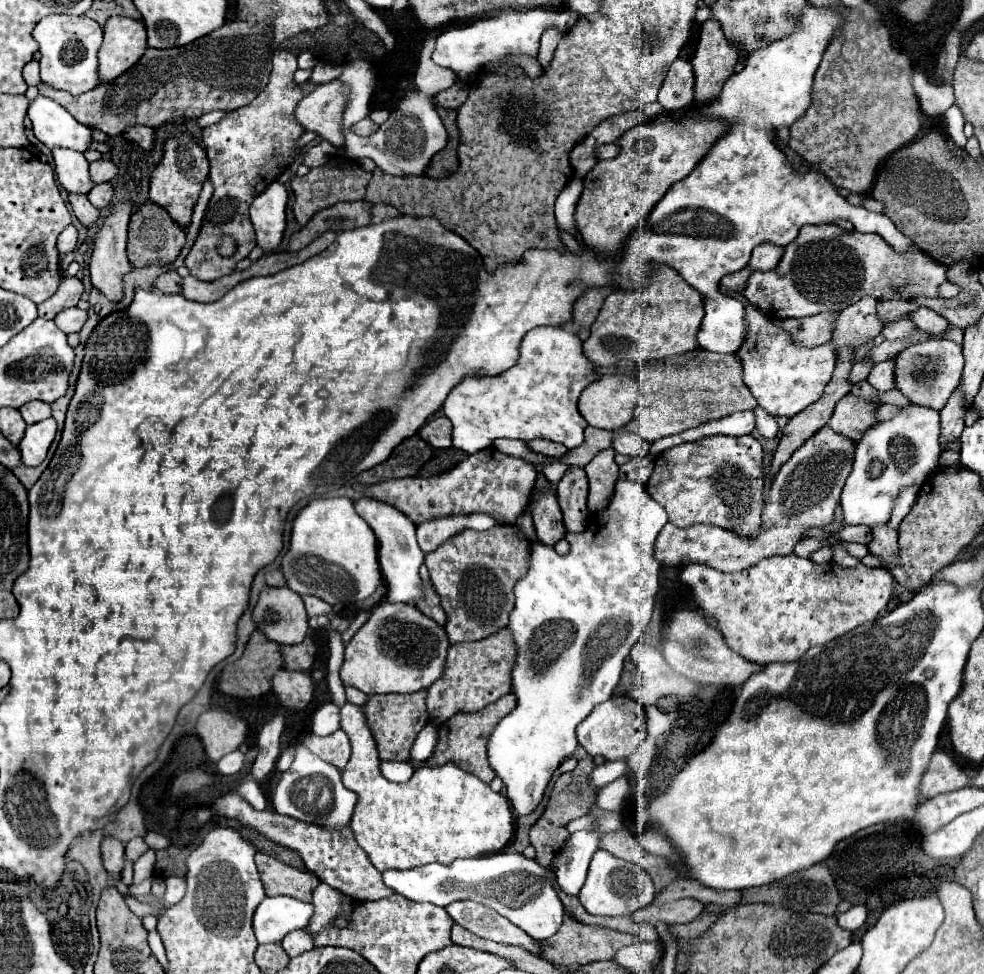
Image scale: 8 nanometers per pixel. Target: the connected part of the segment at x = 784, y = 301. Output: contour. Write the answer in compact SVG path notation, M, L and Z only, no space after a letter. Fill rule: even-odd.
M835 224L803 226L793 244L785 246L785 254L773 270L751 272L743 288L743 298L769 320L803 318L819 312L839 312L861 300L861 296L873 296L877 300L909 300L911 296L935 298L937 286L947 280L945 270L943 264L925 256L925 252L893 252L877 234L845 232Z

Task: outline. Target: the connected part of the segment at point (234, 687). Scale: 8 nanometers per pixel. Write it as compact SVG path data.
M255 630L245 646L245 652L243 656L225 666L223 672L221 672L221 678L219 678L219 690L227 696L237 696L237 698L257 698L265 692L271 690L271 676L273 672L277 672L279 668L283 666L283 660L281 660L281 652L279 652L279 644L267 640L259 630Z

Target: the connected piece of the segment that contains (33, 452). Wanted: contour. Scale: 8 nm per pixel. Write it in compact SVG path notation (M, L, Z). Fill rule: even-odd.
M53 418L41 420L25 428L25 436L19 442L21 460L25 466L37 466L45 460L49 446L55 438L55 432L57 432L57 424Z

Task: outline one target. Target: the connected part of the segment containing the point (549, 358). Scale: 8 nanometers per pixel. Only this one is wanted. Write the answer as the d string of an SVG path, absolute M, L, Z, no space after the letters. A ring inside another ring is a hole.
M537 326L525 334L519 346L519 360L507 372L497 376L485 374L471 374L465 376L447 396L443 404L443 414L453 422L453 446L475 454L491 446L495 438L515 438L515 440L533 440L545 438L551 442L561 442L565 448L573 450L583 444L583 430L587 422L577 410L577 398L591 380L599 376L593 372L593 364L585 358L581 350L581 340L573 332L561 326Z

